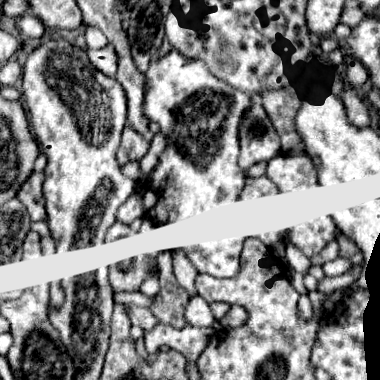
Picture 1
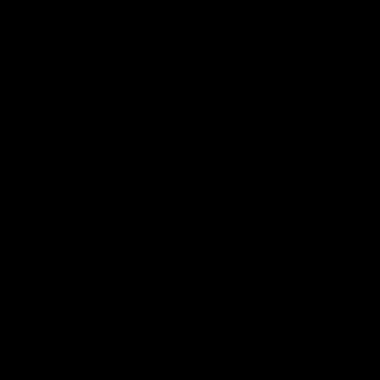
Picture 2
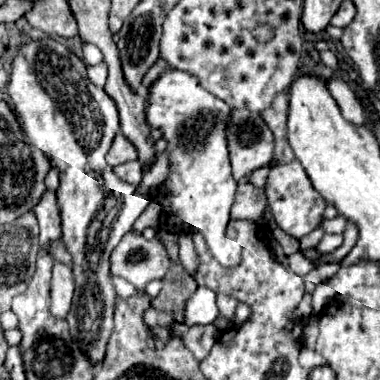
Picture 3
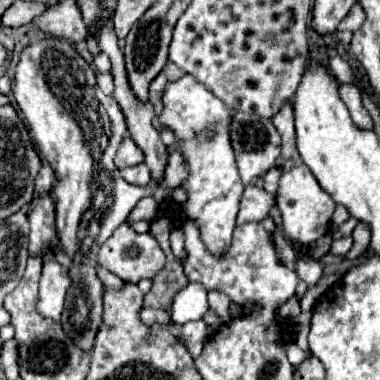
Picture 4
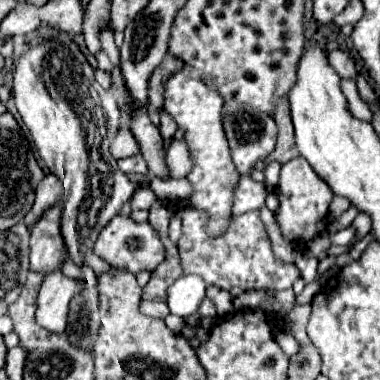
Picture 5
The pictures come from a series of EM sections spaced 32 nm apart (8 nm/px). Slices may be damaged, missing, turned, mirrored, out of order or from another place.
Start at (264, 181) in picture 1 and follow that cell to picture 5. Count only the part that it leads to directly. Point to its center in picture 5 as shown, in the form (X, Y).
(250, 195)

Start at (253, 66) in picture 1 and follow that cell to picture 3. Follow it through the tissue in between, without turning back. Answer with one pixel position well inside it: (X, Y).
(210, 33)

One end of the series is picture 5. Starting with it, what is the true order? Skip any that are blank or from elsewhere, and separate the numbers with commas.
5, 4, 3, 1

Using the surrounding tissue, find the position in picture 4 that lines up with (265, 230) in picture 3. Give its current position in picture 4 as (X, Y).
(274, 234)

